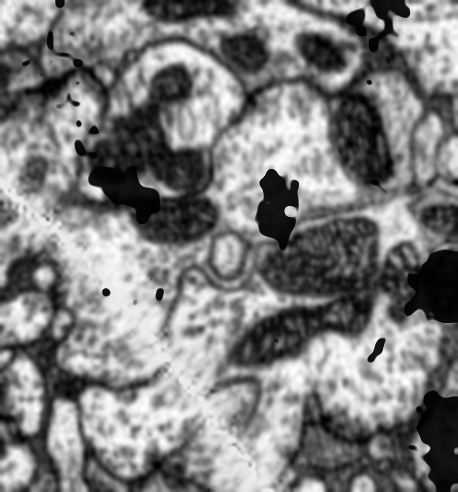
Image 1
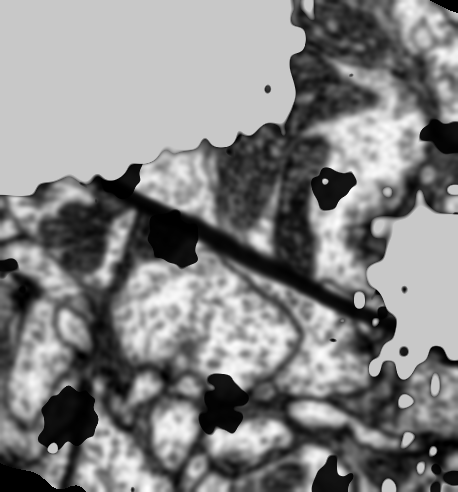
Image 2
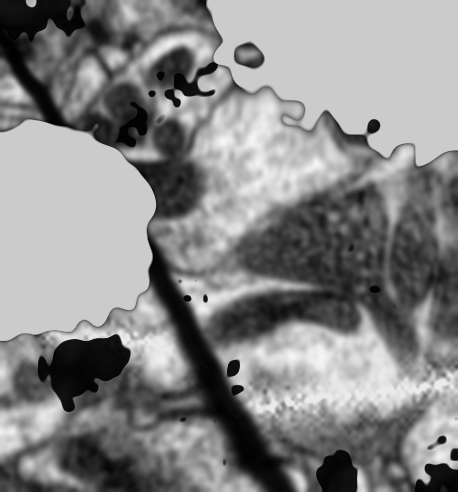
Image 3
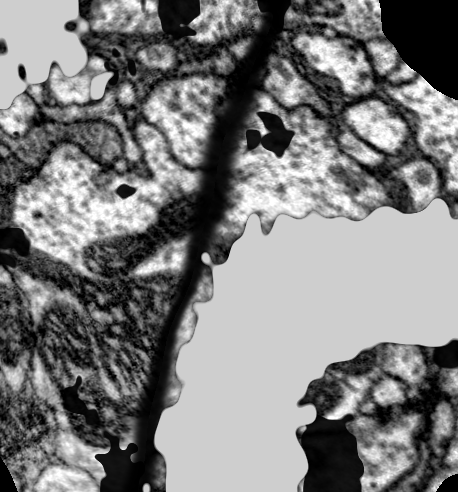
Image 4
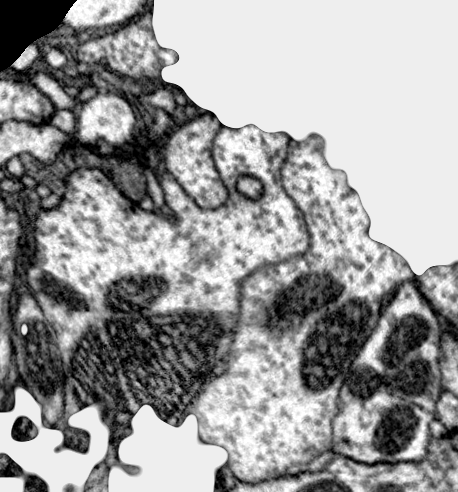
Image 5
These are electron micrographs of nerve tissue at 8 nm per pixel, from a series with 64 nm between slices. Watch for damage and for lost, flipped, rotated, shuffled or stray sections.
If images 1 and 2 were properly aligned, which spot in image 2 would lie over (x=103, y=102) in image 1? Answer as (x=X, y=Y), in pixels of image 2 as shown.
(x=26, y=241)

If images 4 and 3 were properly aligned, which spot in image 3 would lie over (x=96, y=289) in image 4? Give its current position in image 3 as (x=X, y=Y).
(x=362, y=294)

